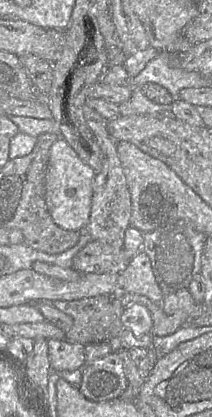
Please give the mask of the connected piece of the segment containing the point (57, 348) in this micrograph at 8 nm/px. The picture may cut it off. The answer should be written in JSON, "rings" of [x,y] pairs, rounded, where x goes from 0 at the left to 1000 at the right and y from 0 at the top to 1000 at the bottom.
{"rings":[[[226,813],[222,827],[250,892],[335,892],[401,878],[401,827],[311,813]]]}

